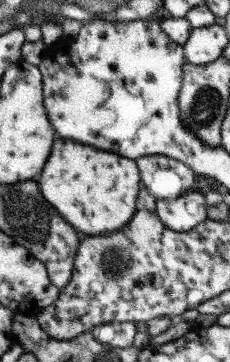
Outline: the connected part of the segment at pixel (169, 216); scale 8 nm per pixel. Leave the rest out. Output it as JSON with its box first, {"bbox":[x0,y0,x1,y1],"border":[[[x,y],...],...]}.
{"bbox":[156,187,208,231],"border":[[[196,187],[175,199],[156,200],[156,215],[169,229],[189,231],[208,219],[205,204],[204,189]]]}

